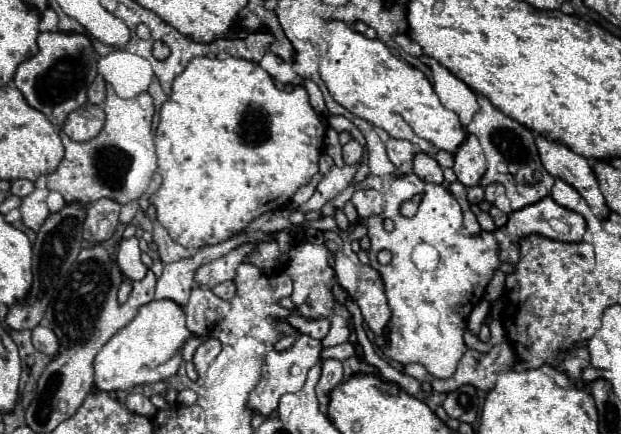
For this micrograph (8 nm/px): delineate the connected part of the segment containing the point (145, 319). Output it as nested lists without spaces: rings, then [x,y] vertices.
[[[151,300],[99,350],[95,358],[95,386],[105,392],[131,390],[139,384],[171,378],[179,370],[181,348],[189,336],[191,332],[185,326],[185,312],[177,302]]]

